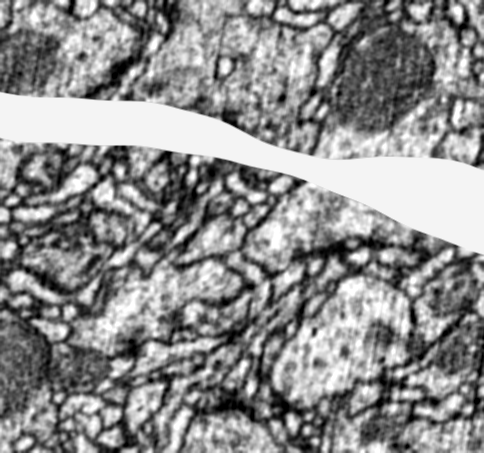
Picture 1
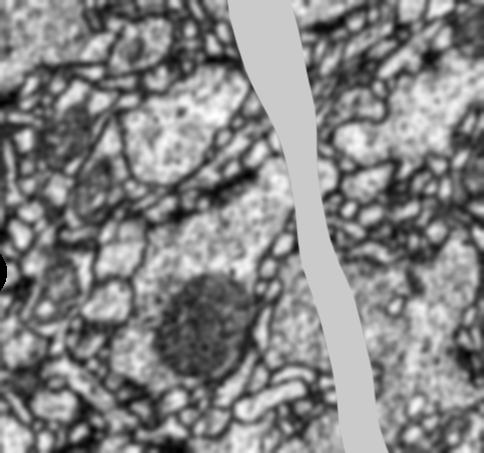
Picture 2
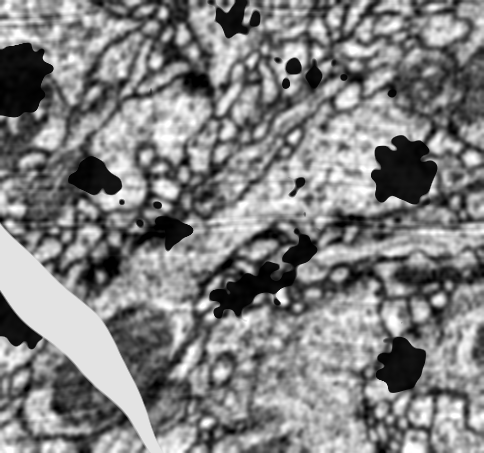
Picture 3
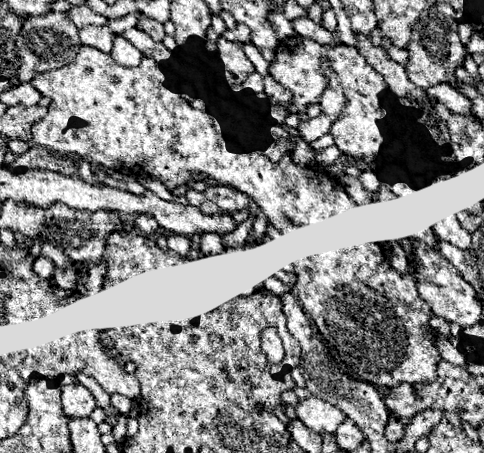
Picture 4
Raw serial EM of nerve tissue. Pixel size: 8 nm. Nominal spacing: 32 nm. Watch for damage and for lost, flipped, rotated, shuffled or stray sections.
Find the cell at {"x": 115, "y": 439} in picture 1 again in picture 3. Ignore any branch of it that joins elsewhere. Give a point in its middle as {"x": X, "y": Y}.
{"x": 400, "y": 3}

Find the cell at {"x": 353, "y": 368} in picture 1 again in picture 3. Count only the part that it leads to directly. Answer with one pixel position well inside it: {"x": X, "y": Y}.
{"x": 170, "y": 117}

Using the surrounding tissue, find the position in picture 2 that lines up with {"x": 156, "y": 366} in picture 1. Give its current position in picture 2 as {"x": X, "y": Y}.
{"x": 408, "y": 46}

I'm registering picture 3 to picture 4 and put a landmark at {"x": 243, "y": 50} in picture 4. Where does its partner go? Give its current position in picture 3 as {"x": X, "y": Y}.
{"x": 237, "y": 91}

